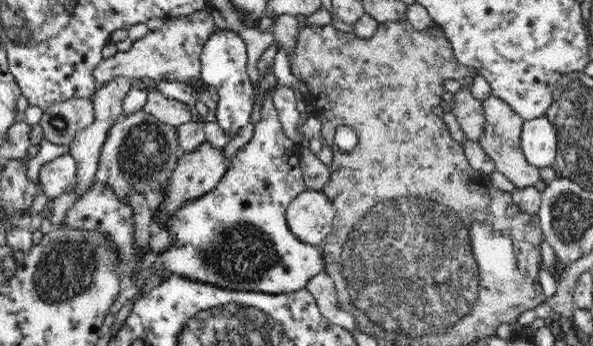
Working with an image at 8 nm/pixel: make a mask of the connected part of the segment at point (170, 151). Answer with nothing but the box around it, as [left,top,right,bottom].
[96,110,178,205]

